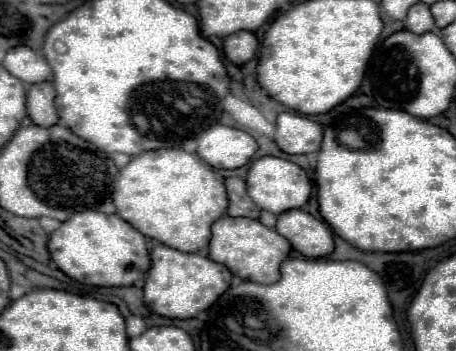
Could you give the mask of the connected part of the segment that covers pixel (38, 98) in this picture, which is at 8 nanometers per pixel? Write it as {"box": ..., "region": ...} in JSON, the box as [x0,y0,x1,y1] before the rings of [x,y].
{"box":[27,82,59,128],"region":[[[51,82],[33,84],[27,92],[27,114],[29,118],[43,128],[49,128],[59,122],[55,110],[55,88]]]}

